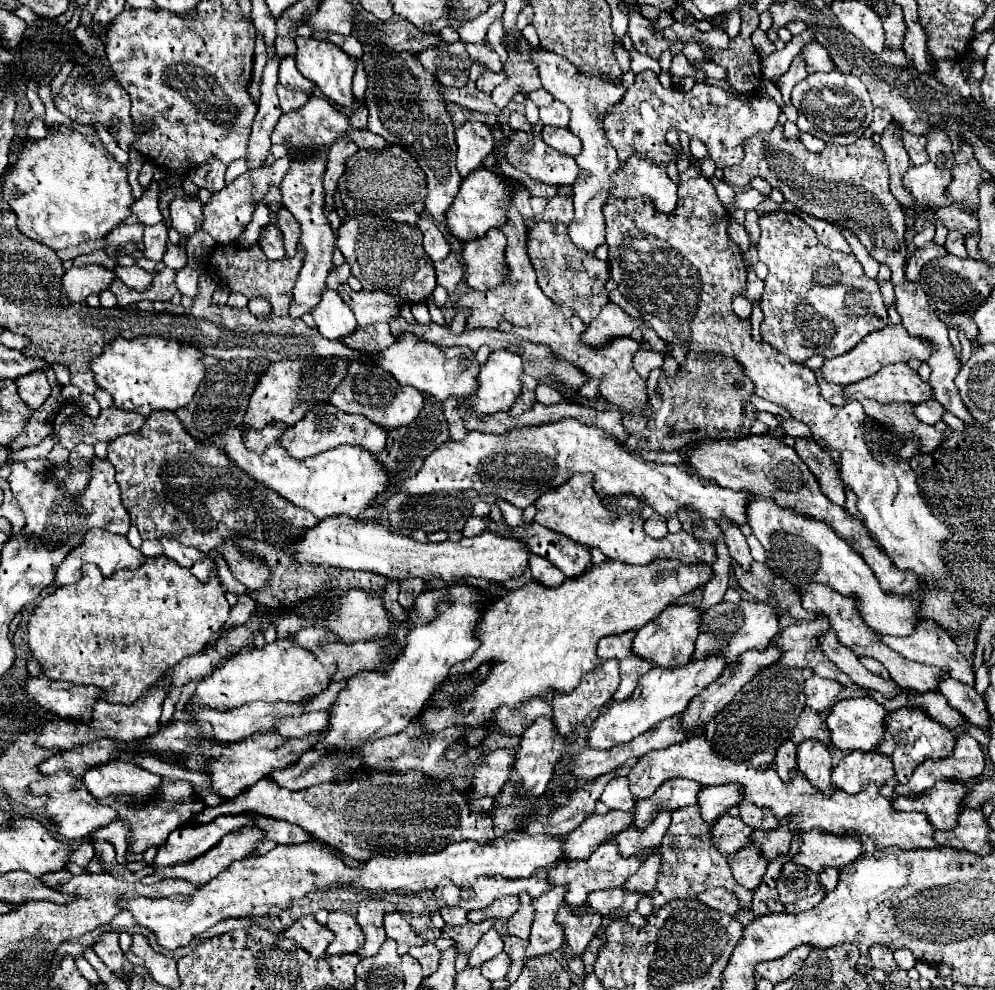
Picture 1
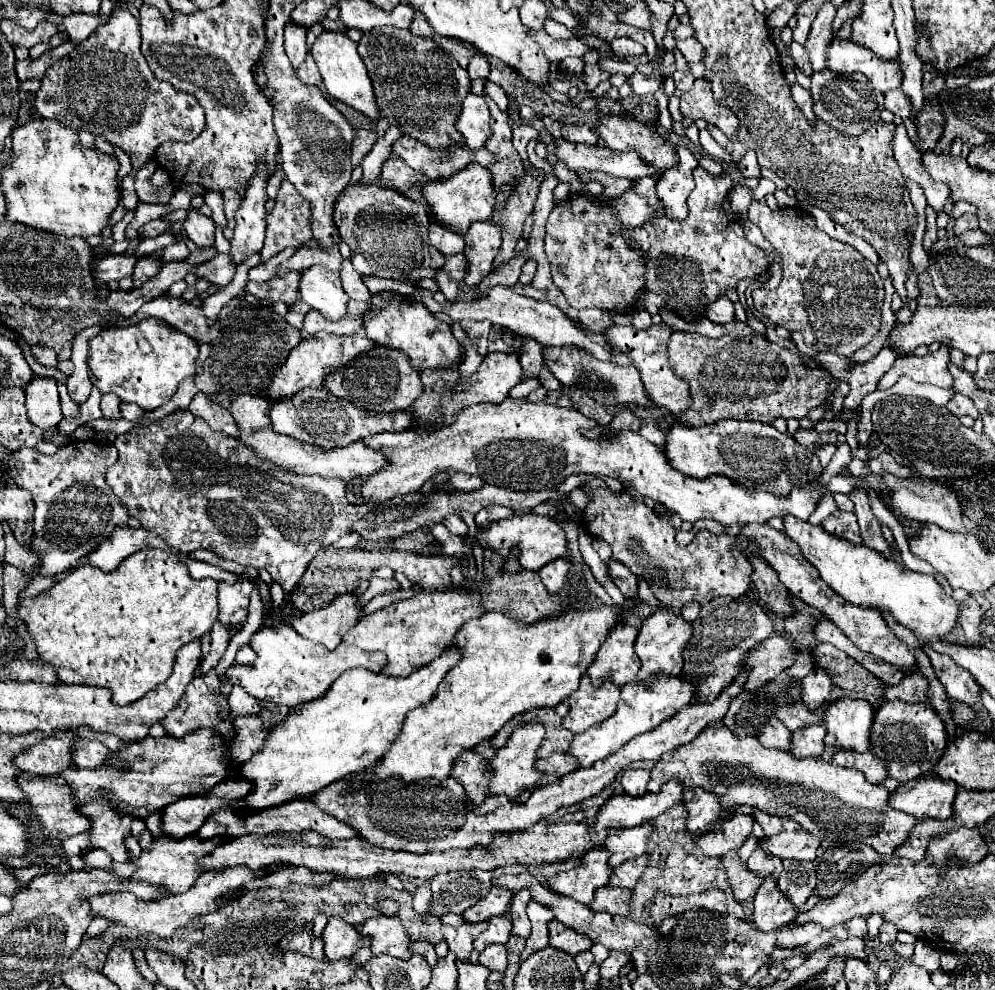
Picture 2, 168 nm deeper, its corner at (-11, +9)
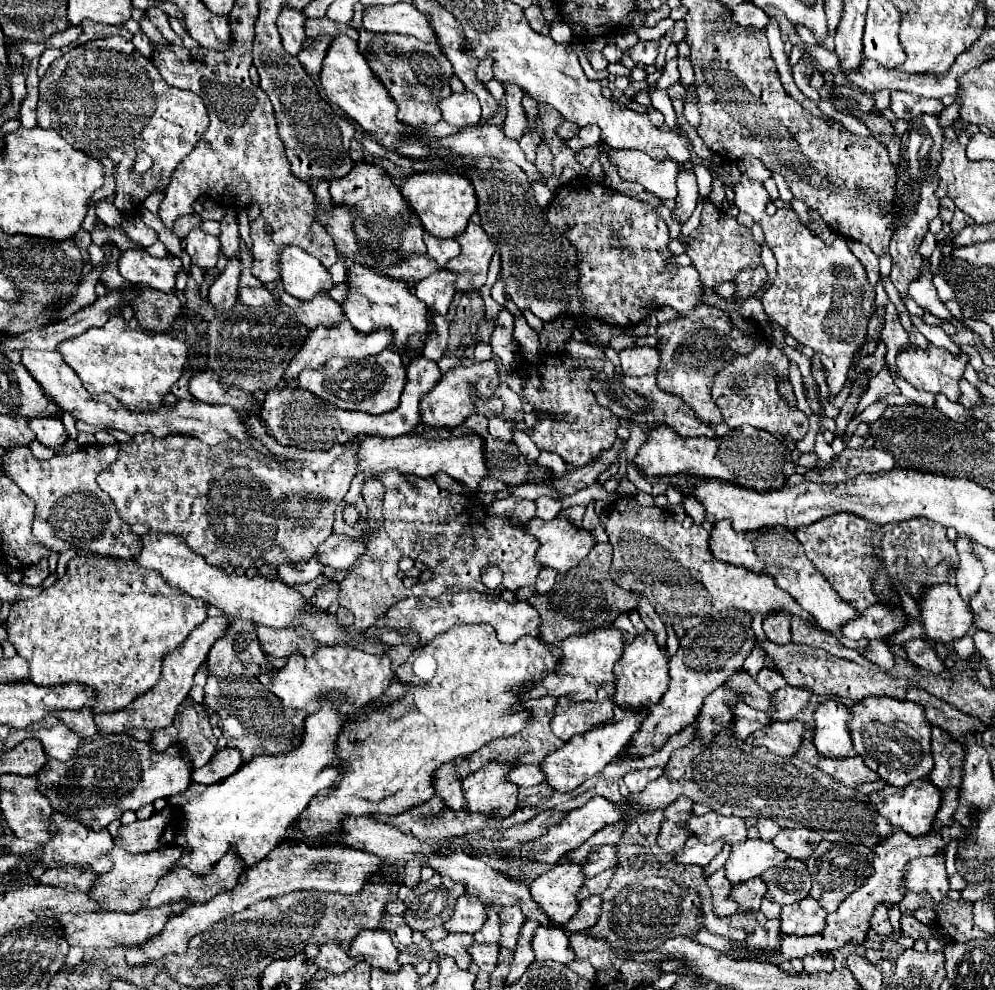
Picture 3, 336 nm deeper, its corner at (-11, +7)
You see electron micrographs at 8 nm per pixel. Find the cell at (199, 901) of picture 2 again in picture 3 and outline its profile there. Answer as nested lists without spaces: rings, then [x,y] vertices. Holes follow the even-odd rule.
[[[171,903],[171,907],[155,907],[141,909],[137,913],[123,911],[97,911],[97,913],[63,913],[59,915],[59,923],[65,929],[65,937],[69,945],[79,945],[83,949],[93,947],[115,947],[115,945],[143,945],[147,939],[159,935],[173,915],[179,915],[187,903]]]

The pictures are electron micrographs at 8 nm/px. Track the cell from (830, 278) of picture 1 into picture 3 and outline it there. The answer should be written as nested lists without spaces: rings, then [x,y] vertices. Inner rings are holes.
[[[745,175],[741,177],[739,185],[733,185],[735,191],[735,205],[739,211],[749,213],[755,223],[761,225],[765,233],[765,241],[775,253],[777,259],[777,277],[773,285],[765,291],[761,297],[763,309],[769,315],[769,319],[777,321],[789,335],[793,335],[799,343],[809,345],[815,355],[819,355],[821,363],[827,367],[827,383],[829,383],[829,397],[835,397],[847,379],[847,371],[853,363],[853,357],[859,353],[861,345],[867,341],[867,325],[871,321],[871,315],[875,313],[875,289],[867,283],[867,271],[861,265],[861,261],[849,251],[847,243],[843,237],[837,237],[833,245],[827,245],[821,237],[811,233],[797,213],[793,209],[779,209],[775,215],[767,215],[767,191],[763,183],[759,181],[749,181]]]

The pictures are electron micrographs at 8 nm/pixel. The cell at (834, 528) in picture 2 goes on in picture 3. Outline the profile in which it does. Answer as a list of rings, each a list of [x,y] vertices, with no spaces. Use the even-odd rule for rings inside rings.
[[[839,513],[827,519],[819,519],[819,523],[811,523],[811,527],[799,527],[795,537],[805,547],[805,553],[813,565],[839,593],[839,597],[853,605],[857,611],[865,611],[877,603],[871,581],[875,579],[879,561],[885,563],[891,581],[903,583],[913,599],[917,599],[919,593],[929,585],[947,583],[949,567],[959,563],[955,545],[949,543],[945,535],[945,527],[923,517],[879,527],[859,519],[857,515]]]

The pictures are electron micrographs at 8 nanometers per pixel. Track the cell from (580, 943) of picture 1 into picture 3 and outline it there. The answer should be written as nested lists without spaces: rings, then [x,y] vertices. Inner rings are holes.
[[[543,925],[537,927],[533,937],[533,951],[535,951],[535,959],[539,961],[549,959],[549,961],[571,963],[575,959],[569,937],[557,927],[543,927]]]

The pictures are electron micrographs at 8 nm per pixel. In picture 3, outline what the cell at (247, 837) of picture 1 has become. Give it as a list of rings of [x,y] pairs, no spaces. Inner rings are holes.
[[[113,847],[107,857],[113,861],[113,869],[97,879],[97,883],[91,887],[89,895],[101,903],[101,909],[119,909],[125,913],[135,913],[141,909],[143,899],[153,891],[157,881],[167,875],[175,863],[179,863],[179,847],[165,847],[161,851],[151,853],[131,853],[123,851],[123,847]]]

